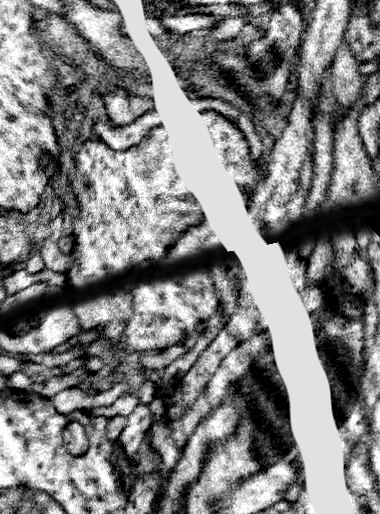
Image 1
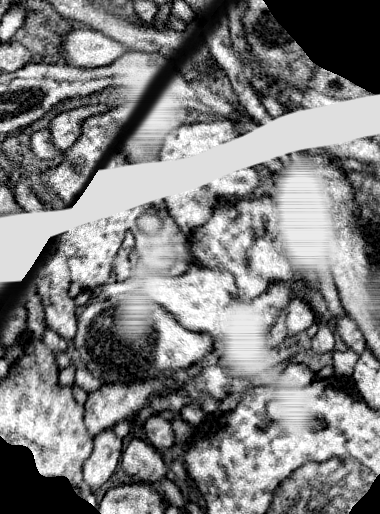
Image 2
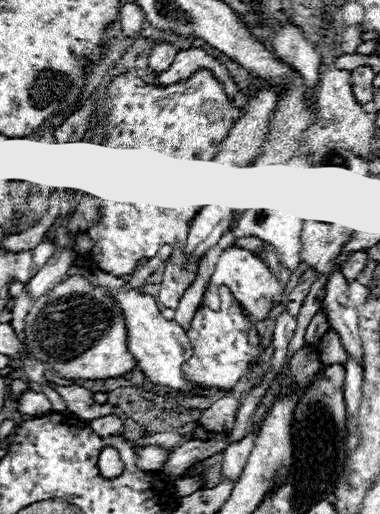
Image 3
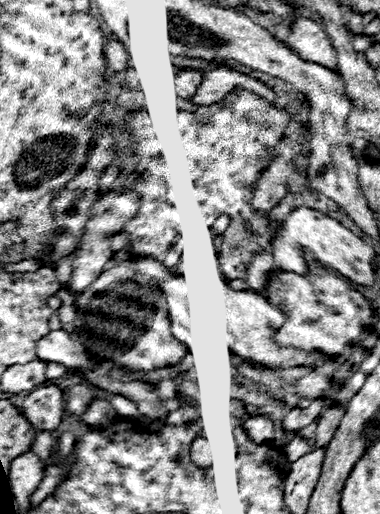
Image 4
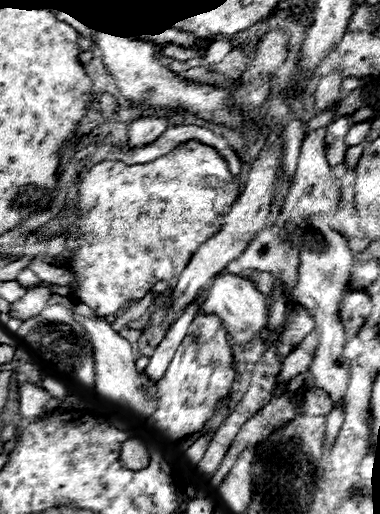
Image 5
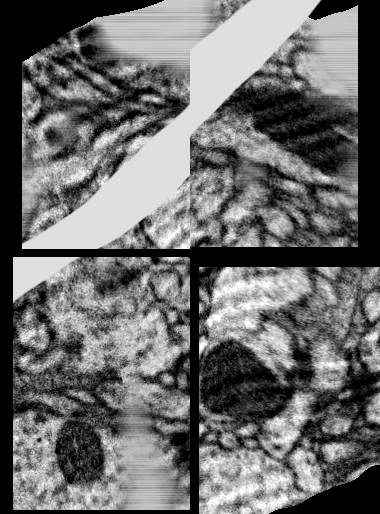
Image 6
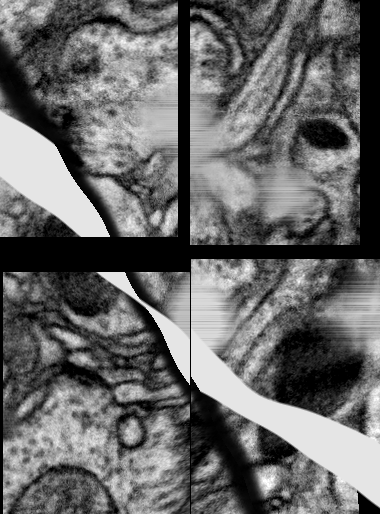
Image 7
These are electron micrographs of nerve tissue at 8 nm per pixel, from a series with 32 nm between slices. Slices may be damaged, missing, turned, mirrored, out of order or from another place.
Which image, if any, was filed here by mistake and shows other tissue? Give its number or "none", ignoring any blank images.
none

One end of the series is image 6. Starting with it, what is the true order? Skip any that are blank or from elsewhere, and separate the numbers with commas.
6, 2, 4, 3, 5, 1, 7

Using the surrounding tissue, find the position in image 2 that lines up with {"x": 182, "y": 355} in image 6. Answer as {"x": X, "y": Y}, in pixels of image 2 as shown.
{"x": 101, "y": 281}

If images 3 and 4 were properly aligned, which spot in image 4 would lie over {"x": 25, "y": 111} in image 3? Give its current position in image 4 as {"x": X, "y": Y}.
{"x": 13, "y": 194}

